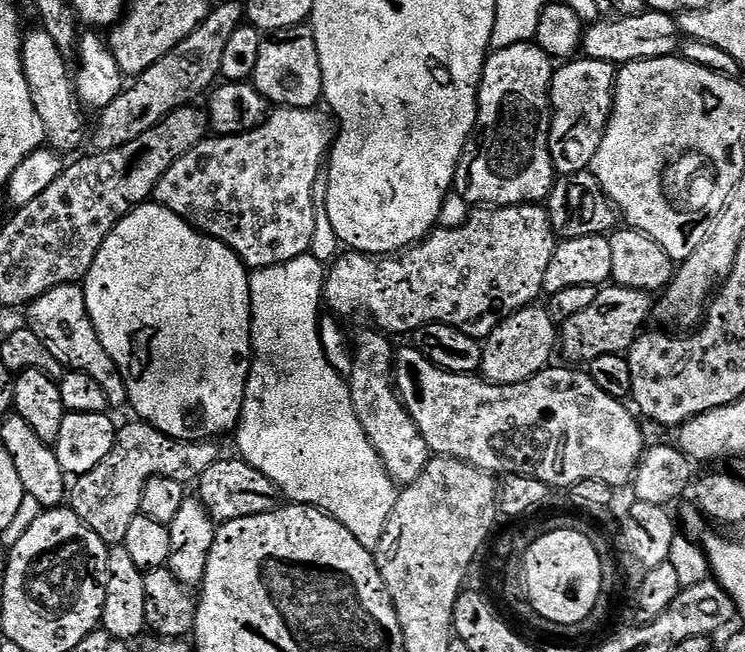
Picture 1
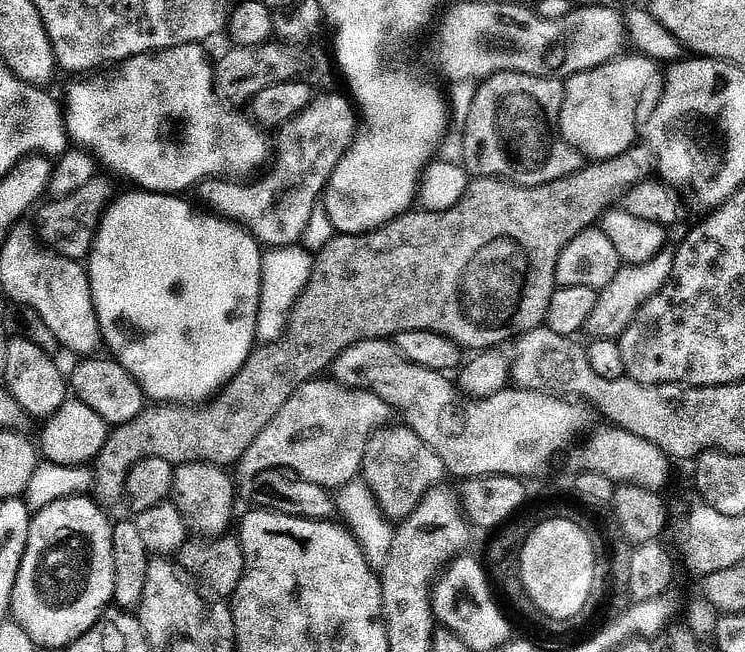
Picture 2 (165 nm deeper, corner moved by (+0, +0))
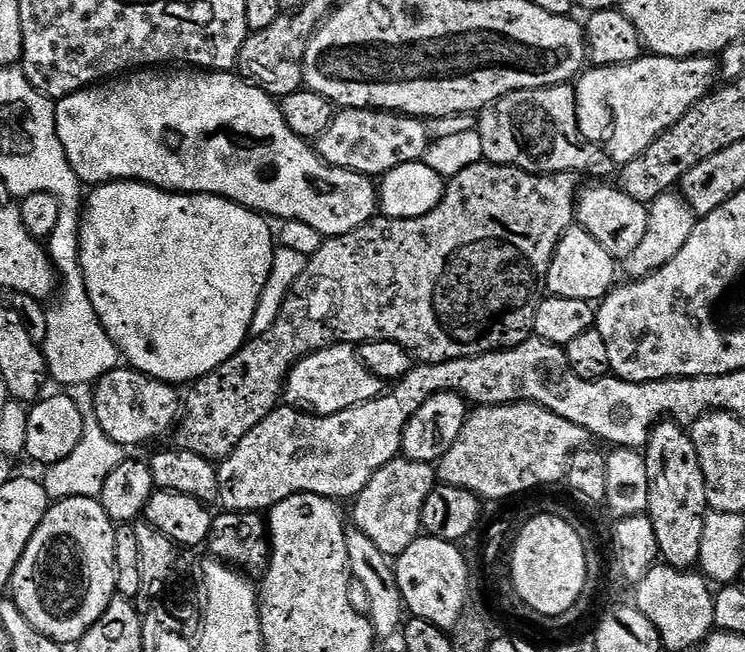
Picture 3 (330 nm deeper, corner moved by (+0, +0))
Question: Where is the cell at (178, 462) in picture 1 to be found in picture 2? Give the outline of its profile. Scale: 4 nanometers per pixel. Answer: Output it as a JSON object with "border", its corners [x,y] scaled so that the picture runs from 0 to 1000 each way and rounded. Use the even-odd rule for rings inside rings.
{"border":[[[843,244],[795,248],[770,270],[721,288],[697,288],[675,276],[639,273],[630,281],[615,316],[604,322],[549,322],[514,350],[486,362],[448,360],[432,385],[423,388],[415,433],[387,485],[384,508],[370,526],[345,532],[322,572],[295,597],[283,618],[248,629],[204,623],[185,635],[185,641],[154,652],[146,661],[142,684],[137,684],[126,707],[122,753],[129,755],[128,765],[140,776],[154,767],[165,768],[174,721],[185,709],[208,699],[232,715],[285,712],[306,721],[310,712],[321,713],[341,672],[368,647],[387,612],[415,583],[434,578],[446,557],[481,525],[521,521],[536,509],[566,506],[593,512],[620,537],[651,537],[732,502],[738,457],[748,445],[746,403],[754,383],[779,356],[796,348],[824,305],[828,308],[860,281],[858,255]]]}

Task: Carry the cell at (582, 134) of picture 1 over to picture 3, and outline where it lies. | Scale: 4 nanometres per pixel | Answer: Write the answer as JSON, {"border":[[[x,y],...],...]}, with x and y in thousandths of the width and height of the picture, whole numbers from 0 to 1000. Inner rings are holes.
{"border":[[[864,83],[835,101],[791,103],[770,129],[776,193],[788,215],[836,255],[856,242],[862,230],[905,195],[921,169],[952,146],[962,127],[960,123],[964,123],[964,98],[954,86],[894,89]]]}

